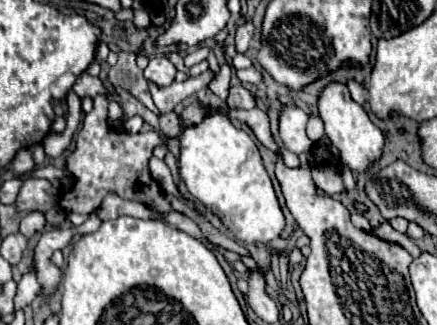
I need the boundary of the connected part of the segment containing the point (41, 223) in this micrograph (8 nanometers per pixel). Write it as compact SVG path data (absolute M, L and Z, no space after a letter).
M40 211L28 213L20 223L20 233L24 233L26 237L32 237L34 233L40 233L44 229L46 229L46 217Z

